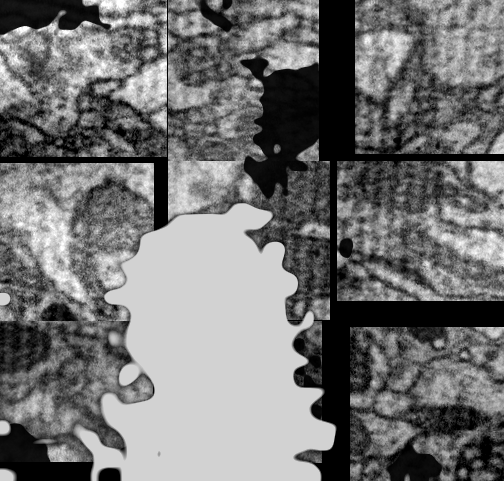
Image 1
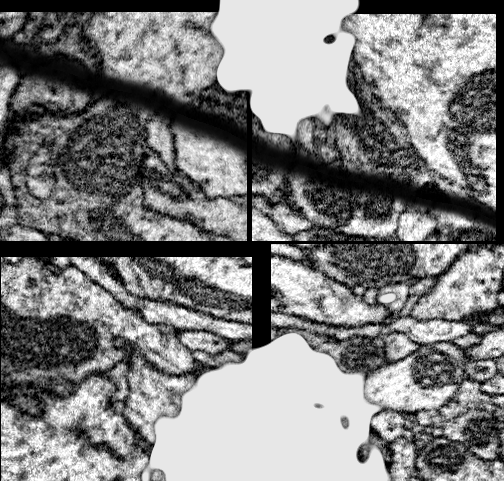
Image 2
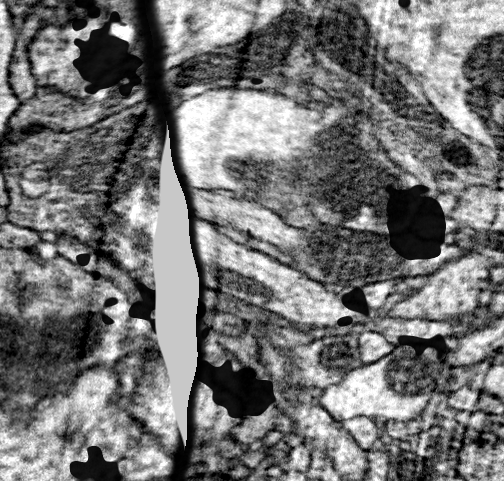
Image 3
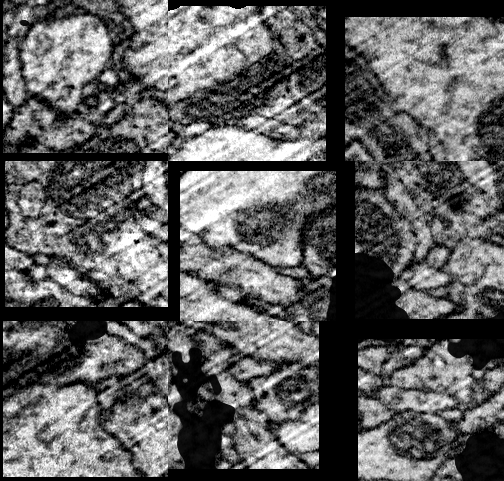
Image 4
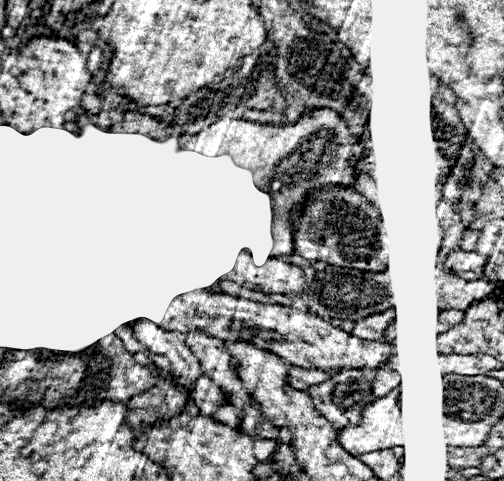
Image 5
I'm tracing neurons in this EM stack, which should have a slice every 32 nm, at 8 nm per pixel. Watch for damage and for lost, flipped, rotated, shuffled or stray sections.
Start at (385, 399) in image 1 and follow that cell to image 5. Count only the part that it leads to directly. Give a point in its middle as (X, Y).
(461, 262)

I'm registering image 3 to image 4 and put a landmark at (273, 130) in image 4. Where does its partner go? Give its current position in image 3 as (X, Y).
(294, 90)

